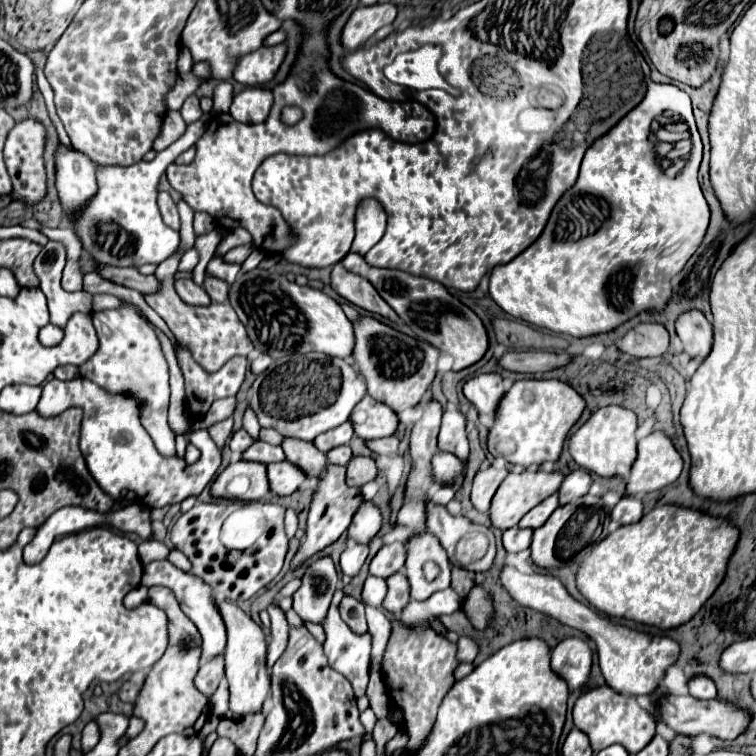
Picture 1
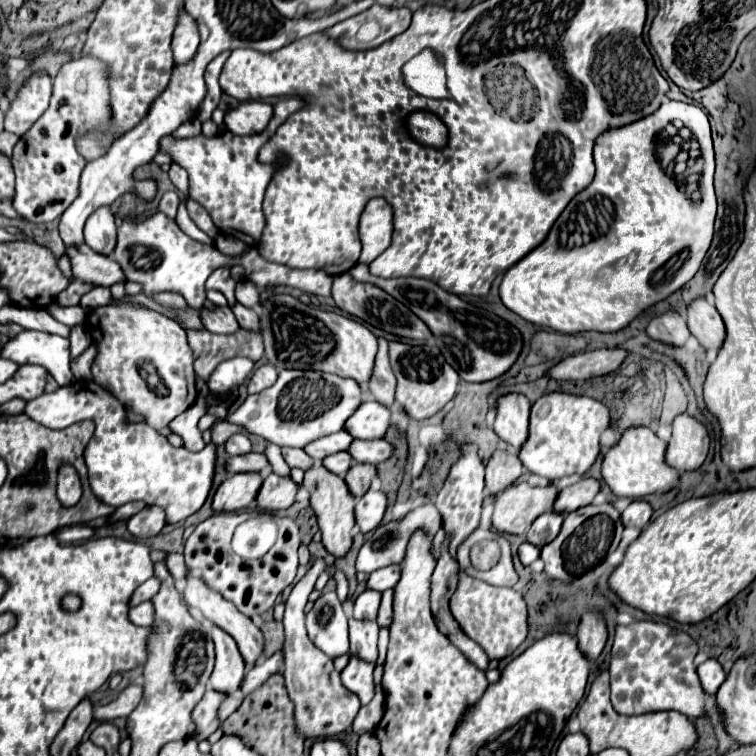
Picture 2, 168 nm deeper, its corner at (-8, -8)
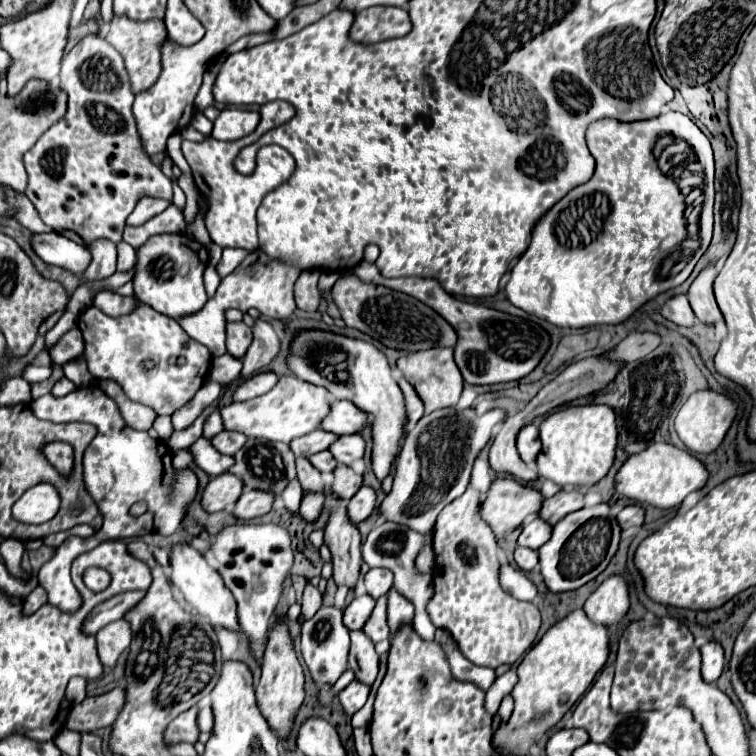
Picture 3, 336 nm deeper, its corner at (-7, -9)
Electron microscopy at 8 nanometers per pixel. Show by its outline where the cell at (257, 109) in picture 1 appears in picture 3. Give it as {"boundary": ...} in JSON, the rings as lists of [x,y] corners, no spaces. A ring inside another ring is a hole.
{"boundary":[[[225,108],[219,118],[213,122],[211,136],[217,140],[239,140],[251,134],[259,124],[259,112],[241,110],[241,108]]]}

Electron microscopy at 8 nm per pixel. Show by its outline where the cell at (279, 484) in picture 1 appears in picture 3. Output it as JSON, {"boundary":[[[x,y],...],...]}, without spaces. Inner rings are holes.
{"boundary":[[[249,490],[241,494],[241,498],[237,500],[233,508],[233,514],[239,520],[251,520],[251,518],[267,514],[273,508],[273,502],[275,502],[275,496],[271,496],[271,492],[251,492]]]}

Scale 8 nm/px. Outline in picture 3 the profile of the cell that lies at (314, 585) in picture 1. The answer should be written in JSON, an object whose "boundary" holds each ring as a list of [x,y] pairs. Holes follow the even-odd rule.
{"boundary":[[[321,606],[313,618],[305,620],[305,624],[301,626],[301,652],[311,678],[317,684],[335,684],[337,678],[347,670],[349,654],[349,630],[343,624],[343,610],[335,606]]]}

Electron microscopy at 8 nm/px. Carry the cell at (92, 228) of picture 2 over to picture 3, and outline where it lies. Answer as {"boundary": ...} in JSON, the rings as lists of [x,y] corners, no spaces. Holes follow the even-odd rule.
{"boundary":[[[95,240],[95,244],[91,244],[91,254],[93,262],[87,268],[87,272],[81,276],[81,280],[99,280],[115,272],[117,248],[111,240]]]}

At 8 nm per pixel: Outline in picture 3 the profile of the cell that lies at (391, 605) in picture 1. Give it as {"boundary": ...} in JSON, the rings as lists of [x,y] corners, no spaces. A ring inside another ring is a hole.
{"boundary":[[[381,596],[377,600],[377,606],[371,614],[371,618],[367,620],[367,624],[363,626],[363,632],[367,636],[371,636],[373,642],[381,642],[389,638],[389,624],[387,624],[387,596]]]}

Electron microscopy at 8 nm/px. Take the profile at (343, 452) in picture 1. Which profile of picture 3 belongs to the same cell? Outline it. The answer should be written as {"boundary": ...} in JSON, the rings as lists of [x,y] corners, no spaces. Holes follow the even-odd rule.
{"boundary":[[[323,450],[323,452],[315,454],[315,456],[309,456],[309,462],[323,474],[331,474],[337,468],[337,462],[333,460],[331,452],[327,452],[327,450]]]}

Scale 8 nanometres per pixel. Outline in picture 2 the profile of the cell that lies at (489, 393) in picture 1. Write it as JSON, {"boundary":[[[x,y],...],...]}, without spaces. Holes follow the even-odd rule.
{"boundary":[[[504,395],[498,399],[498,415],[494,431],[500,439],[520,449],[528,439],[528,419],[532,403],[524,395]]]}

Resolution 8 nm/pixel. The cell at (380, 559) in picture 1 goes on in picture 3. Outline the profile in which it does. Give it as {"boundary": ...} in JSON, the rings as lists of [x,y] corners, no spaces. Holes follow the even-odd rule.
{"boundary":[[[371,568],[367,574],[365,574],[365,592],[371,596],[371,598],[379,598],[383,594],[387,594],[393,586],[393,572],[391,570],[385,570],[385,568]]]}

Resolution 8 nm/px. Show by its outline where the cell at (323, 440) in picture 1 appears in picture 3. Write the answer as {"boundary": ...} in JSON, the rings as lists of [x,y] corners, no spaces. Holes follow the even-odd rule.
{"boundary":[[[315,430],[311,434],[305,434],[301,438],[295,438],[291,442],[291,450],[295,456],[305,456],[309,458],[311,454],[317,454],[321,450],[327,450],[339,436],[331,434],[331,432],[323,432],[323,430]]]}

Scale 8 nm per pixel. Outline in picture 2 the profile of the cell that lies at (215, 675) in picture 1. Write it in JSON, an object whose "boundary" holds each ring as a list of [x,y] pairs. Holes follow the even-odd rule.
{"boundary":[[[206,691],[202,701],[194,707],[192,711],[192,721],[196,725],[196,731],[194,731],[194,739],[196,741],[202,741],[206,739],[210,733],[214,733],[218,729],[218,717],[216,717],[216,711],[218,711],[218,705],[224,701],[226,697],[220,695],[218,691]]]}

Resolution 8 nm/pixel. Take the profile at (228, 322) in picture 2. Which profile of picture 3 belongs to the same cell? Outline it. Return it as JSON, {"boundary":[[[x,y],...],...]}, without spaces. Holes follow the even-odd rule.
{"boundary":[[[227,322],[227,352],[235,358],[243,358],[251,344],[251,328],[245,322]]]}

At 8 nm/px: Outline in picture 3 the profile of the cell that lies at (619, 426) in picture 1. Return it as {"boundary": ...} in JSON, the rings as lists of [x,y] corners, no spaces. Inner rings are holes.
{"boundary":[[[651,442],[645,450],[631,454],[615,474],[615,490],[641,504],[651,504],[657,508],[673,508],[683,502],[689,492],[701,490],[707,482],[705,466],[691,456],[687,450],[681,450],[667,442]]]}

